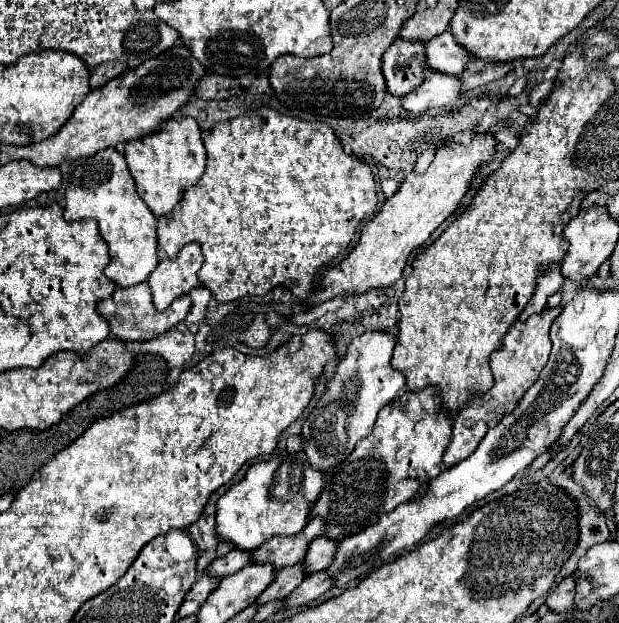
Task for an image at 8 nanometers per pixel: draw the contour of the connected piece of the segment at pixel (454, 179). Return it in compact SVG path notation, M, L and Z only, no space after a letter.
M479 128L471 132L469 144L455 140L439 144L431 166L425 172L411 170L397 192L387 198L383 208L363 226L361 238L353 252L339 266L321 272L317 290L309 298L309 304L321 304L335 296L363 294L371 288L385 288L395 284L401 278L411 252L419 248L437 230L437 226L457 210L459 202L475 180L477 170L493 160L497 146L499 142L495 138L495 132L483 132Z

